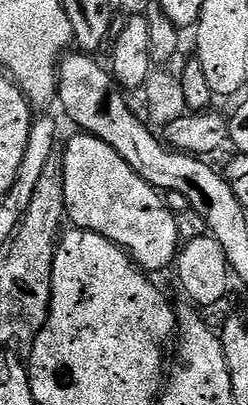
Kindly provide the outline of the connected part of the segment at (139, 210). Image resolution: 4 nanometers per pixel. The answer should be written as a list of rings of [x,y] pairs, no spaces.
[[[79,134],[65,141],[60,152],[64,166],[64,206],[66,207],[65,219],[70,220],[75,229],[83,232],[95,232],[108,238],[118,248],[122,249],[137,267],[147,274],[162,272],[166,267],[175,263],[180,251],[178,239],[178,218],[168,210],[163,193],[153,188],[108,142],[95,136]]]

